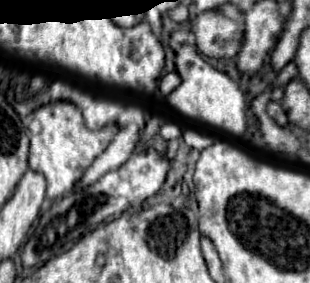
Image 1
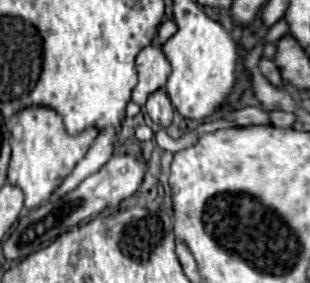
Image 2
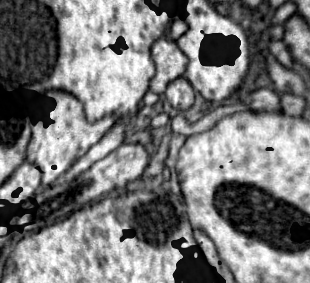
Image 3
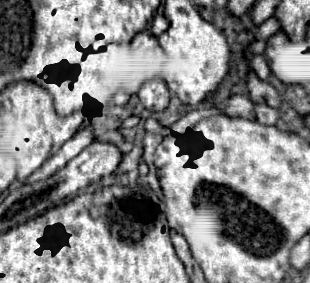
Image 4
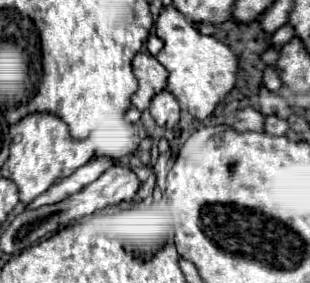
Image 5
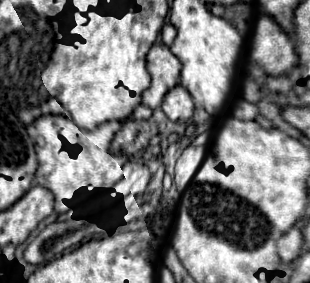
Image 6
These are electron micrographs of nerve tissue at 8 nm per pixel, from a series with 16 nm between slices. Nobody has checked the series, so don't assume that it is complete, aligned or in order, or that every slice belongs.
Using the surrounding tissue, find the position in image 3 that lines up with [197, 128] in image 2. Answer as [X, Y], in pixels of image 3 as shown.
[217, 110]

